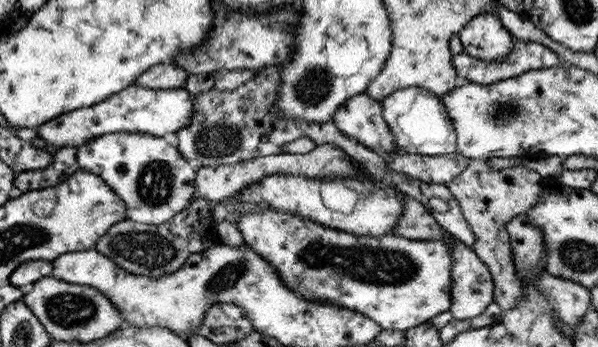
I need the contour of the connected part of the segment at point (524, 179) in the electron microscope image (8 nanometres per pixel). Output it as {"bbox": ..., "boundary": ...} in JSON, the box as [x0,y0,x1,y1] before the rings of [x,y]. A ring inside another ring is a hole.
{"bbox":[447,159,544,311],"boundary":[[[469,159],[464,171],[447,185],[450,193],[457,199],[462,217],[472,230],[475,240],[470,248],[490,272],[493,302],[502,311],[509,310],[525,296],[523,287],[515,276],[505,225],[515,215],[526,214],[536,205],[536,199],[544,188],[542,179],[538,173],[522,165],[498,170],[488,167],[485,160]]]}

